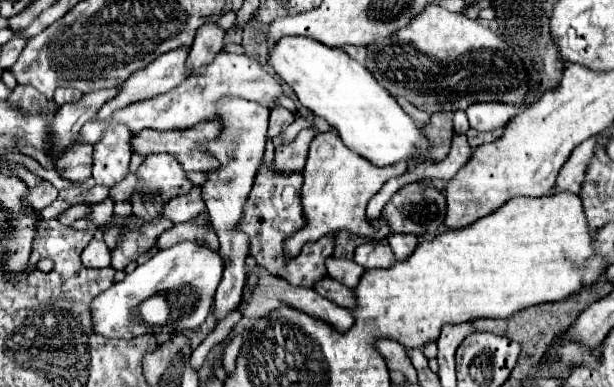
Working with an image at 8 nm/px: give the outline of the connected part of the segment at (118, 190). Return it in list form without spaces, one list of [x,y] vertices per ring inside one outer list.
[[[127,175],[123,181],[119,181],[113,187],[109,187],[109,199],[113,199],[113,201],[129,201],[131,191],[133,191],[135,185],[137,185],[137,177]]]

